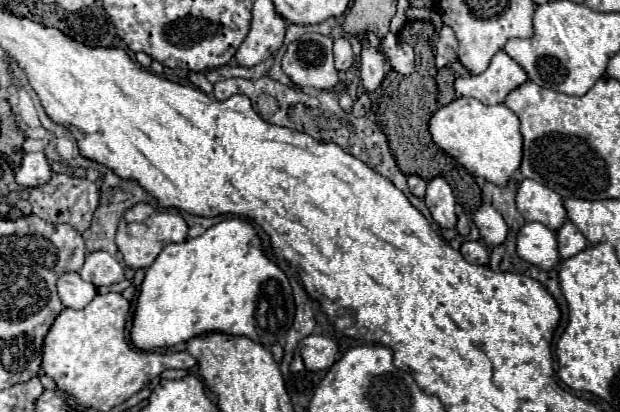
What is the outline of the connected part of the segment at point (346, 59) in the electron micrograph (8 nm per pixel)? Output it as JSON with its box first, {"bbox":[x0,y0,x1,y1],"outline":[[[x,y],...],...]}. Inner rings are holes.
{"bbox":[334,38,354,70],"outline":[[[336,38],[334,40],[334,60],[336,60],[336,70],[348,70],[354,62],[352,46],[346,38]]]}

